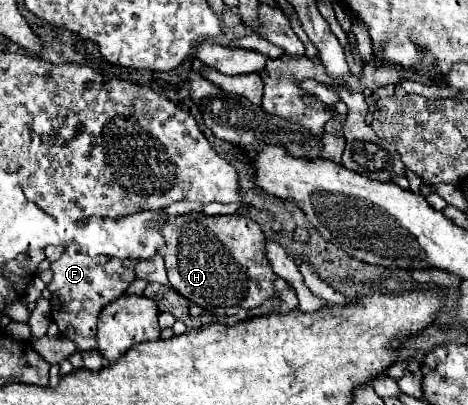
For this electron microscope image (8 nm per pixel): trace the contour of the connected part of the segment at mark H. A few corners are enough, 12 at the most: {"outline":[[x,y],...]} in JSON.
{"outline":[[170,216],[174,290],[216,316],[274,298],[244,216]]}

